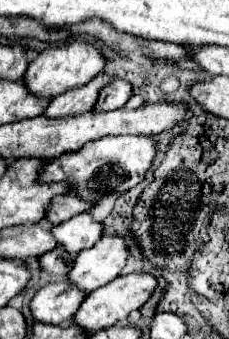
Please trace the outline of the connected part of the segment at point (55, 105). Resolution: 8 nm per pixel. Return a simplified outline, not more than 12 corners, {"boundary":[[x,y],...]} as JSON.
{"boundary":[[96,75],[86,87],[52,99],[42,115],[60,119],[90,111],[110,79]]}

